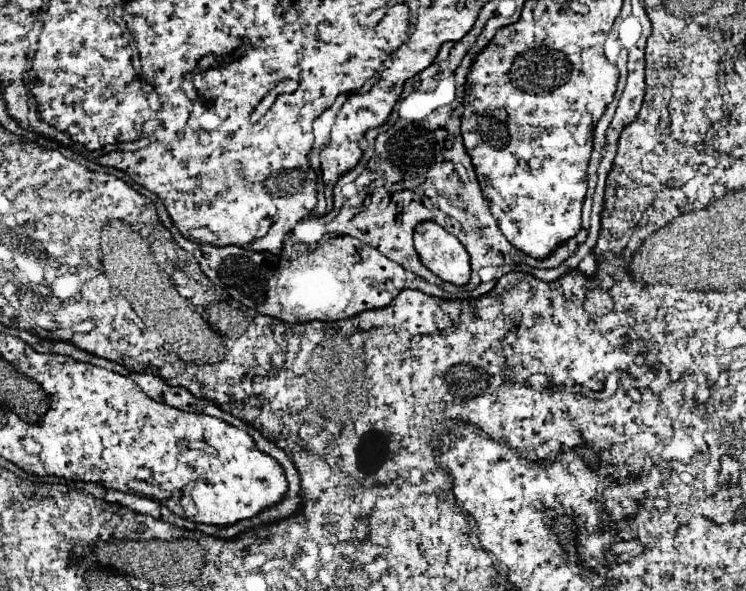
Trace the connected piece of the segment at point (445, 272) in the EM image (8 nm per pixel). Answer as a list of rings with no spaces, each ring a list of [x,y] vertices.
[[[433,221],[415,229],[415,249],[423,265],[439,279],[453,285],[467,285],[471,279],[471,259],[457,237]]]

